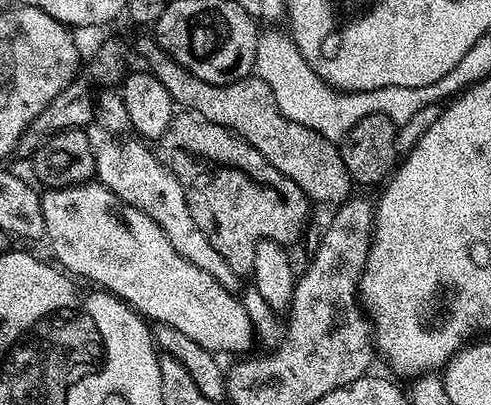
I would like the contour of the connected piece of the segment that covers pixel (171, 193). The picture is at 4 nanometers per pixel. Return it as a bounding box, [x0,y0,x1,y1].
[94,137,241,292]

